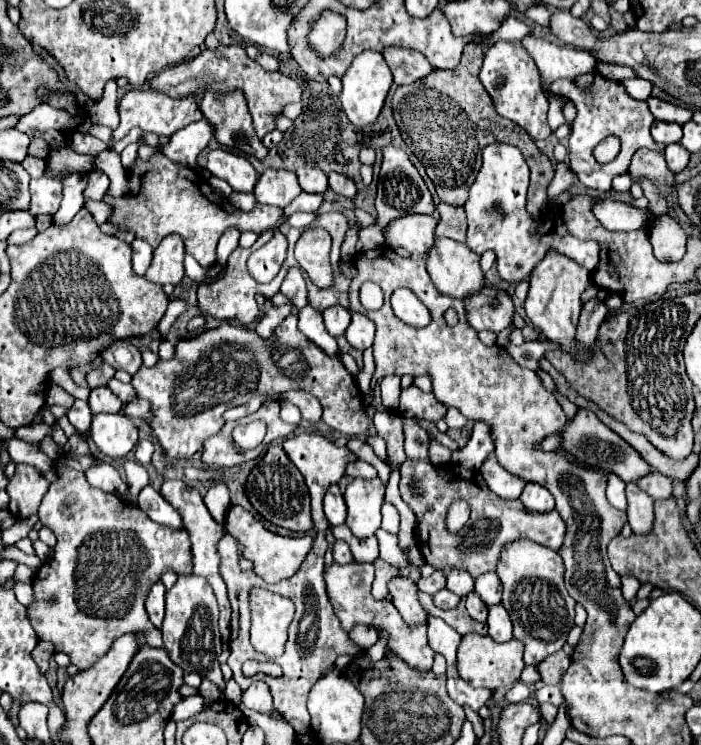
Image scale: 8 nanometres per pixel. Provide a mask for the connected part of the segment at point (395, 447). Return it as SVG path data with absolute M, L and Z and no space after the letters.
M386 411L386 413L374 413L372 417L376 431L380 437L388 443L388 459L392 465L400 465L406 455L404 455L404 431L402 431L402 417L396 411Z

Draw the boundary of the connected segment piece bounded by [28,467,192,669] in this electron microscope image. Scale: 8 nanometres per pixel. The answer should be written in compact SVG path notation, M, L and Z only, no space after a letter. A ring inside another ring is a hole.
M68 467L58 469L60 481L52 483L46 497L42 499L38 517L40 521L54 531L57 543L52 559L48 559L34 575L34 595L36 603L28 609L28 619L42 641L54 643L56 651L62 651L70 657L70 663L78 669L88 669L96 663L114 643L114 639L126 633L140 633L146 637L150 647L162 647L160 629L156 629L144 609L146 595L150 587L160 579L168 569L174 569L178 575L192 573L192 553L188 531L172 531L148 519L144 511L132 503L120 499L118 495L104 493L88 485L82 471ZM50 597L56 597L56 603L48 603Z

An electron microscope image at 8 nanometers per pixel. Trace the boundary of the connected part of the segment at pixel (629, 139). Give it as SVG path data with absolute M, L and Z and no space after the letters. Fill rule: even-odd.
M590 71L588 75L580 75L576 79L560 79L560 81L552 83L550 91L568 95L578 109L578 115L572 123L572 135L570 135L570 169L578 175L578 179L586 187L606 193L606 191L610 191L612 179L616 175L628 171L630 159L638 147L648 147L648 149L656 149L656 151L662 149L650 137L650 125L652 125L654 117L648 111L648 103L632 99L624 91L620 81L612 81L612 79L602 77L598 71ZM608 135L616 135L622 141L622 149L618 153L618 159L614 159L608 165L600 165L594 159L592 151Z

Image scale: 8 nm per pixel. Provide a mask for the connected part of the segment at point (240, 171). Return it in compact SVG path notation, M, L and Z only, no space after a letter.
M214 149L208 153L208 165L206 169L214 175L224 179L234 191L252 191L256 181L258 181L258 173L254 171L254 167L250 165L248 159L234 155L230 151L224 149Z

